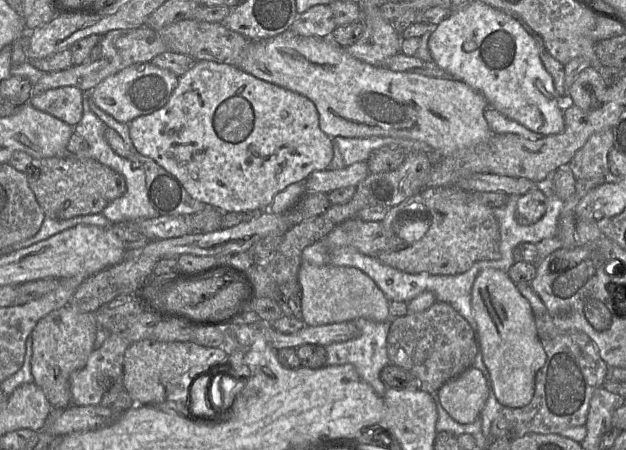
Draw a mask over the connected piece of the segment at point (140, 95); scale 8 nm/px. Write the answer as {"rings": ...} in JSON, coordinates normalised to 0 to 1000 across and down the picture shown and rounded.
{"rings":[[[243,138],[211,142],[182,167],[169,171],[147,198],[150,229],[187,269],[203,273],[240,253],[264,233],[284,187],[284,173],[267,153],[248,147]]]}

